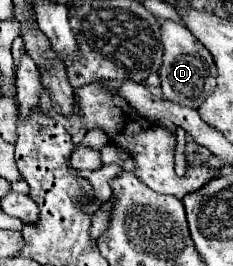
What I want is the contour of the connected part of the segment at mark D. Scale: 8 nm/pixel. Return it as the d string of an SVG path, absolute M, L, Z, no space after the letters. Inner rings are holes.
M172 20L162 22L162 42L164 42L164 60L158 74L162 80L164 98L182 106L190 106L190 102L202 104L206 96L210 96L216 88L216 66L210 52L192 36L190 30Z

